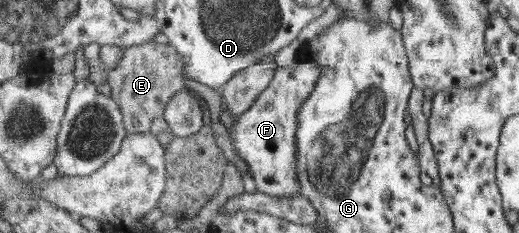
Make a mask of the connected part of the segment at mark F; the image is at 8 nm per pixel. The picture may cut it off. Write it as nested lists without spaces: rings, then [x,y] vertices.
[[[306,61],[277,68],[275,73],[268,90],[258,97],[258,101],[246,113],[235,117],[228,131],[239,157],[249,165],[258,191],[278,197],[294,197],[302,191],[296,165],[299,153],[299,113],[310,100],[323,73],[322,67],[318,69],[316,63]]]

